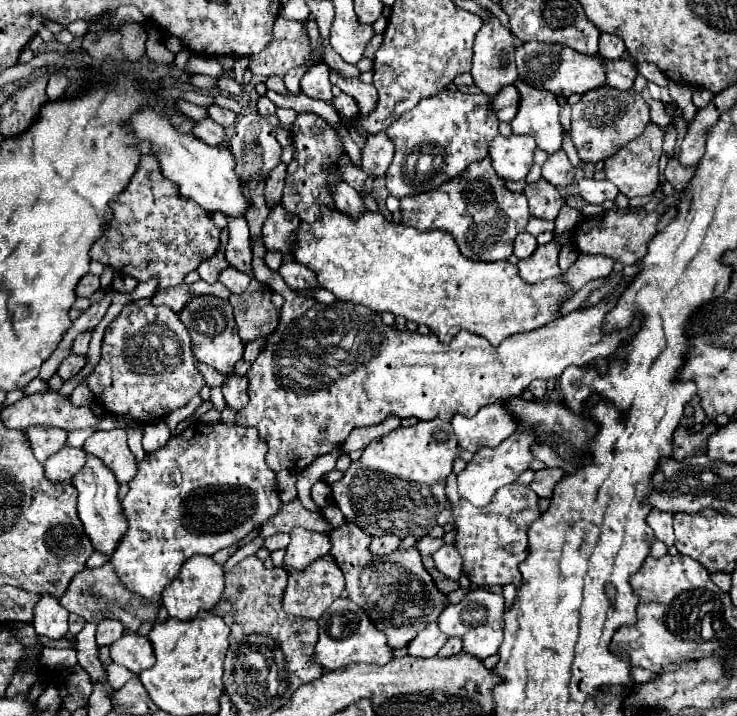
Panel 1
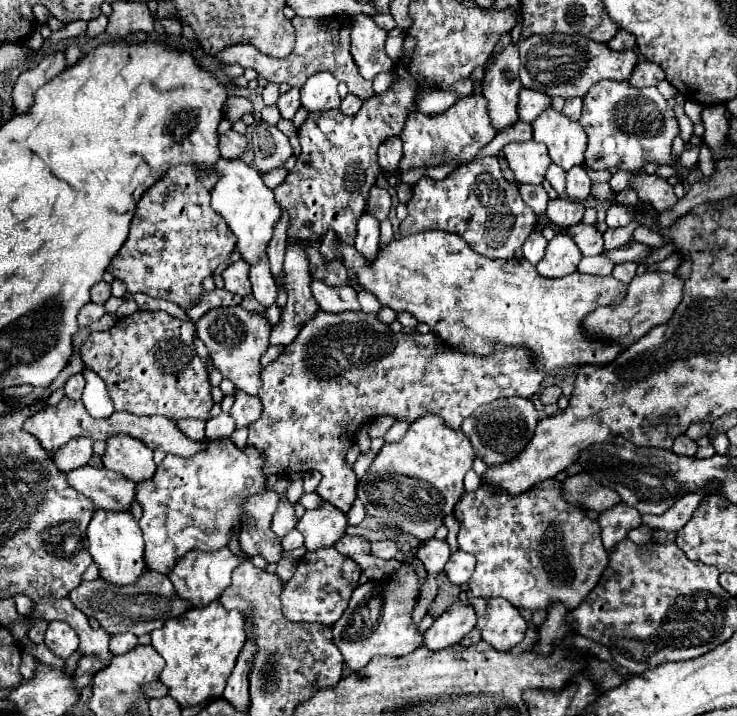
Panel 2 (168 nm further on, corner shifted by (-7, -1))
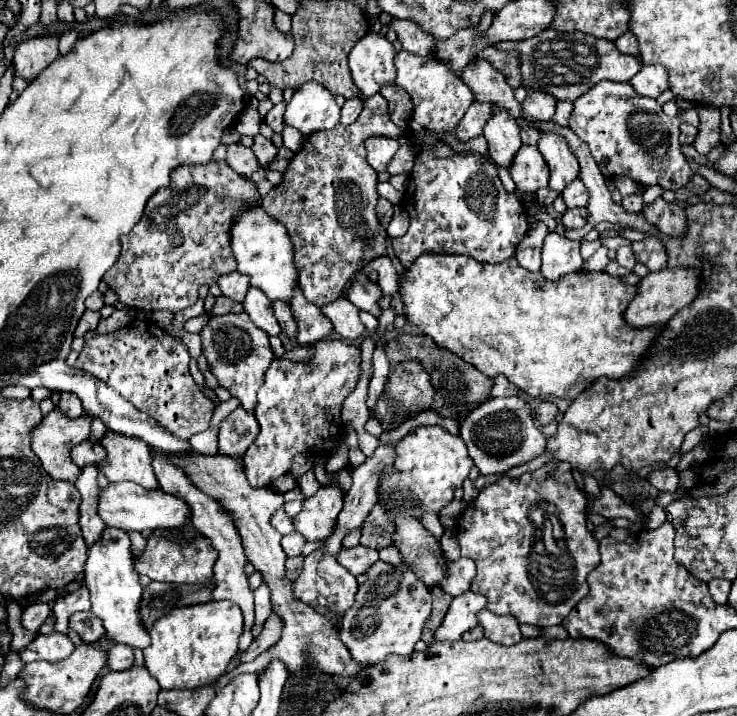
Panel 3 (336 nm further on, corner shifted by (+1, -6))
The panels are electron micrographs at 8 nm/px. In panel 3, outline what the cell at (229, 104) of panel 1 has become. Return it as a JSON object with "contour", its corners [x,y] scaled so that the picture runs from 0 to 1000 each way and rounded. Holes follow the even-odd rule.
{"contour":[[[336,151],[326,159],[326,168],[320,170],[320,182],[326,187],[334,187],[334,190],[347,190],[353,182],[353,173],[355,173],[355,165],[353,165],[350,154]]]}

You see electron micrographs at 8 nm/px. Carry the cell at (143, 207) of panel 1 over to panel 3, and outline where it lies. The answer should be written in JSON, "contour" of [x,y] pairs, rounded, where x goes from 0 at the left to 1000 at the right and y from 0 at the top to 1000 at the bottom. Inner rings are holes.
{"contour":[[[304,223],[280,226],[269,232],[239,235],[239,268],[233,263],[217,263],[198,285],[190,310],[176,327],[166,330],[166,355],[160,366],[141,383],[141,394],[160,411],[163,422],[187,433],[231,433],[242,436],[261,427],[269,416],[271,399],[288,399],[304,383],[320,377],[320,363],[312,349],[315,302],[331,288],[353,288],[355,277],[350,260],[320,243]]]}

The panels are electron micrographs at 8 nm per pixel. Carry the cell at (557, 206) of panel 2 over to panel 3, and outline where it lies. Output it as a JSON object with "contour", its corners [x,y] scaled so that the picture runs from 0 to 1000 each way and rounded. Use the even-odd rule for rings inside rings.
{"contour":[[[776,291],[763,302],[763,313],[768,318],[790,318],[798,310],[798,293],[795,291]]]}

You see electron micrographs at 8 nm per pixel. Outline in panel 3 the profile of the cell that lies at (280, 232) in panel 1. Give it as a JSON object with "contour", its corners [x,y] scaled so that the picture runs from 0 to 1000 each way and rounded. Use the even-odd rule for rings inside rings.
{"contour":[[[402,405],[399,408],[399,416],[396,416],[396,439],[399,444],[404,447],[404,480],[407,483],[418,483],[418,480],[426,480],[431,478],[434,472],[442,472],[453,464],[453,455],[450,450],[437,439],[437,433],[426,425],[421,425],[410,405]]]}

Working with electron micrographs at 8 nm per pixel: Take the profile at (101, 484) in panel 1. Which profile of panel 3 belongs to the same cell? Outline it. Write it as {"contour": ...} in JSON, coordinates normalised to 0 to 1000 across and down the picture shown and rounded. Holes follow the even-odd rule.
{"contour":[[[144,737],[138,751],[119,768],[119,782],[114,791],[114,816],[122,824],[125,855],[138,866],[147,894],[190,908],[204,902],[204,885],[201,880],[195,880],[187,858],[193,841],[193,818],[187,813],[187,802],[179,793],[176,751],[168,740]]]}

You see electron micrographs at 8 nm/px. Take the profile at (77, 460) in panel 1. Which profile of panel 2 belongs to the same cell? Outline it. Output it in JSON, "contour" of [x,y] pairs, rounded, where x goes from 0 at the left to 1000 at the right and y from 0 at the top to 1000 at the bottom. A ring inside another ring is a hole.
{"contour":[[[111,649],[90,661],[92,677],[128,700],[136,711],[166,714],[176,711],[176,703],[185,697],[185,675],[174,672],[163,661],[155,661],[130,649]]]}

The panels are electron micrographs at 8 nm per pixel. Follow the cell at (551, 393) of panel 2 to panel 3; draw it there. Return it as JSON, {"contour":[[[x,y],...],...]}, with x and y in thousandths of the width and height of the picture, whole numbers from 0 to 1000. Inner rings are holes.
{"contour":[[[735,561],[735,564],[730,567],[730,573],[727,573],[727,584],[730,584],[730,589],[733,589],[735,595],[746,592],[746,589],[754,584],[754,578],[757,578],[757,570],[754,570],[752,561]]]}

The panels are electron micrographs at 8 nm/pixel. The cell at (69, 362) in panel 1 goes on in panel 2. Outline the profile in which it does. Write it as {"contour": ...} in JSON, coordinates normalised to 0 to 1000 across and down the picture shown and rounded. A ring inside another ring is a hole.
{"contour":[[[106,521],[106,524],[98,524],[92,532],[90,532],[90,538],[87,538],[87,546],[90,546],[90,552],[95,554],[95,557],[109,557],[109,552],[111,552],[111,543],[114,543],[114,527],[111,527],[111,521]]]}

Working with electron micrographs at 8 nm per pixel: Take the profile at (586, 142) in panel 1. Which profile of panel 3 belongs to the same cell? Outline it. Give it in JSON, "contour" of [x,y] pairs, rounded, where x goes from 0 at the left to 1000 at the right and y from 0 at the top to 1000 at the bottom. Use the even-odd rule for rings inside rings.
{"contour":[[[811,115],[779,142],[773,179],[801,204],[822,249],[852,246],[871,260],[898,260],[917,268],[939,246],[920,198],[925,170],[947,176],[944,154],[912,165],[898,156],[890,140],[863,131],[852,115]]]}

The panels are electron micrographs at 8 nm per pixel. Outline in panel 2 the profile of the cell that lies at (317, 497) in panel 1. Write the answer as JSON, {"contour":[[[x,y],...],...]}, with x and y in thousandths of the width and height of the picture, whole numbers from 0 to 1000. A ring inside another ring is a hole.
{"contour":[[[412,689],[407,694],[407,705],[412,705],[412,711],[429,711],[440,703],[440,697],[431,689]]]}

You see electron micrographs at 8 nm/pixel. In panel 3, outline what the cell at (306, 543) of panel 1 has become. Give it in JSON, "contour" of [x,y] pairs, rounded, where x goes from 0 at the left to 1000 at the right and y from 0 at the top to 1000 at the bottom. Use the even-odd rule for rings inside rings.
{"contour":[[[437,679],[426,693],[412,698],[407,718],[399,723],[402,740],[418,757],[445,751],[456,735],[464,704],[467,687],[459,679]]]}

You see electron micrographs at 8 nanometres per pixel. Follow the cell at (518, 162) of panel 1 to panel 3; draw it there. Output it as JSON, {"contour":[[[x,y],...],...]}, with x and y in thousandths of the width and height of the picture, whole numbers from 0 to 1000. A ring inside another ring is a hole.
{"contour":[[[708,204],[695,226],[692,246],[703,268],[727,268],[744,260],[744,229],[727,204]]]}

